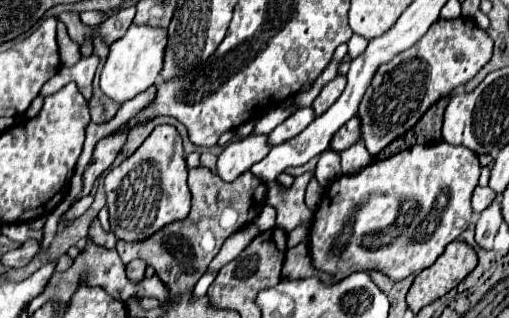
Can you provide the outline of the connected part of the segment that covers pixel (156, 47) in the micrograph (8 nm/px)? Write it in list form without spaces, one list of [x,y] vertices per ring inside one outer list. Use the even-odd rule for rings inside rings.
[[[130,25],[128,33],[122,39],[114,41],[114,45],[110,45],[110,55],[108,55],[102,75],[100,75],[102,91],[110,99],[124,103],[124,101],[136,97],[138,93],[146,91],[148,87],[152,87],[158,79],[158,73],[162,71],[164,49],[166,49],[166,29],[164,27]]]

